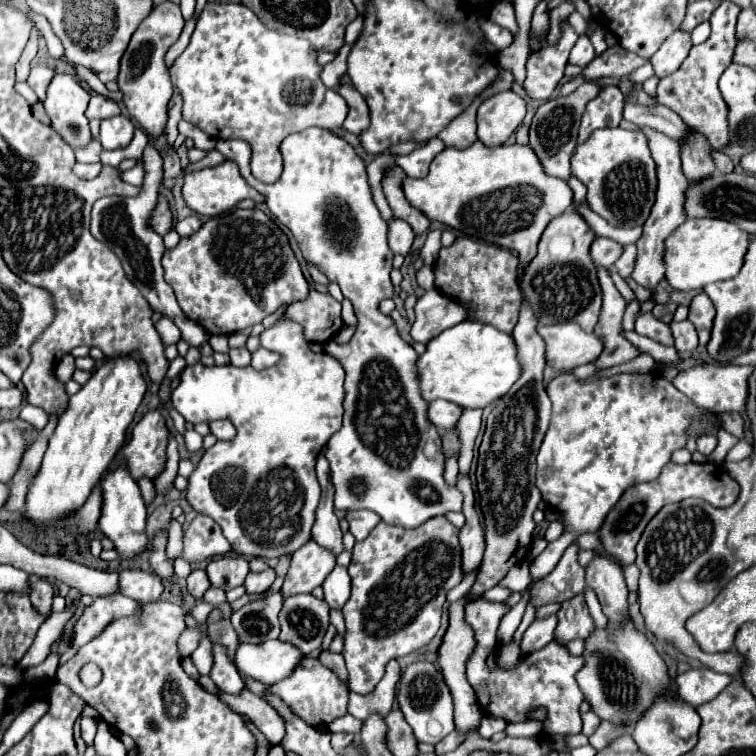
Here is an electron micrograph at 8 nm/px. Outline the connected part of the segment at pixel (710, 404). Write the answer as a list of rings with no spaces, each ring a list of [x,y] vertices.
[[[704,364],[704,366],[696,366],[696,368],[688,368],[688,370],[680,370],[678,376],[672,380],[672,386],[676,386],[676,390],[680,390],[682,394],[686,394],[688,398],[692,398],[700,408],[706,408],[710,412],[740,412],[744,414],[746,410],[746,396],[748,396],[748,376],[752,372],[752,366],[734,366],[734,364]]]

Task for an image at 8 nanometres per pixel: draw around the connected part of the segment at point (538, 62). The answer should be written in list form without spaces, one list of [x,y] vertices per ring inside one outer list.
[[[562,20],[558,42],[546,44],[542,46],[540,52],[530,54],[526,62],[528,74],[524,80],[524,88],[532,98],[540,102],[546,102],[548,98],[552,98],[556,86],[564,78],[564,66],[568,62],[568,54],[576,44],[576,40],[578,40],[578,34],[570,26],[570,22]]]

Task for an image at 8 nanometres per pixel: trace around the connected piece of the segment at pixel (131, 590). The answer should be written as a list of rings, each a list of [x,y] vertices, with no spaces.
[[[122,570],[120,572],[120,590],[124,596],[134,598],[140,604],[160,600],[164,584],[152,574],[142,570]]]

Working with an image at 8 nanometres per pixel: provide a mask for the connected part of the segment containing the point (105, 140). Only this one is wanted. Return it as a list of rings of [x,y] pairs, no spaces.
[[[118,114],[118,116],[112,116],[112,118],[106,118],[102,120],[100,124],[100,144],[104,150],[116,150],[116,148],[124,148],[130,144],[132,136],[134,136],[134,122],[124,116],[124,114]]]

